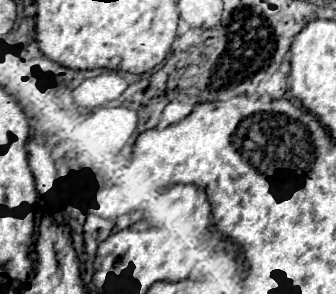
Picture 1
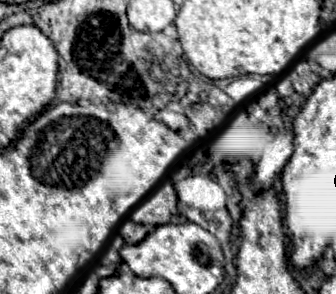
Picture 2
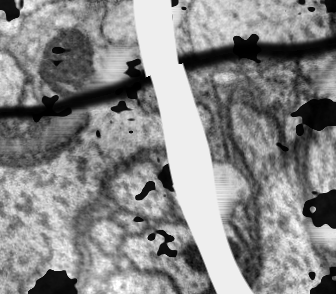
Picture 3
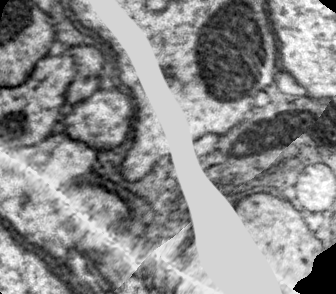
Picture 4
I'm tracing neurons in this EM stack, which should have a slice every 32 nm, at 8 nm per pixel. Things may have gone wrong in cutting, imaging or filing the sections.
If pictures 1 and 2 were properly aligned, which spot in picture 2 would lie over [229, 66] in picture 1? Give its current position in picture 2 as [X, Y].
[121, 69]

